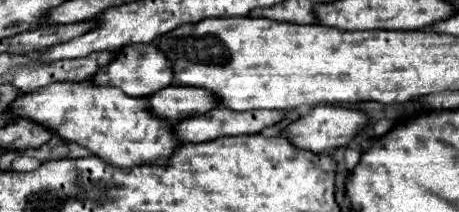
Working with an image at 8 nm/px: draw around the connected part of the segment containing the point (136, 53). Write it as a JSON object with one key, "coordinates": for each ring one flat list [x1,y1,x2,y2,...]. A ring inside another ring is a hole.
{"coordinates":[[134,44,134,46,122,48,122,50,124,52,116,60,110,62,98,73,98,76,104,82,109,82,112,78,110,86,117,86,122,92,126,92,128,96,142,98,142,96,152,96,158,90,168,88,168,86,174,84,172,62,164,56,164,52,160,52,158,46,154,46,154,44],[119,72,121,72,121,75,119,75]]}

